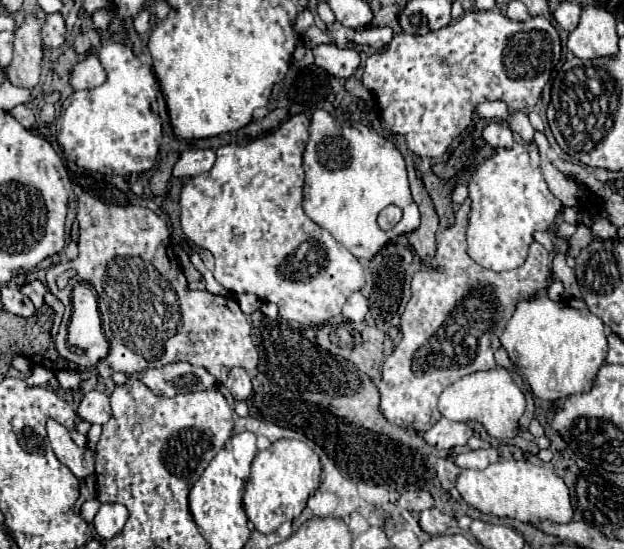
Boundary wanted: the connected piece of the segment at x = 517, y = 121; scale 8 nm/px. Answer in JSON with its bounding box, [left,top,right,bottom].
[509,113,535,143]

